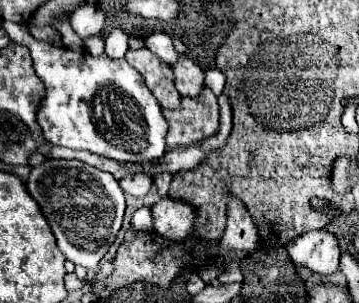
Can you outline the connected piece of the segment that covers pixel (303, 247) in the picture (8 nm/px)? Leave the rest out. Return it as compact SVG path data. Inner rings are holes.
M325 229L299 235L289 243L287 251L295 265L305 265L323 275L331 275L339 267L339 241Z

